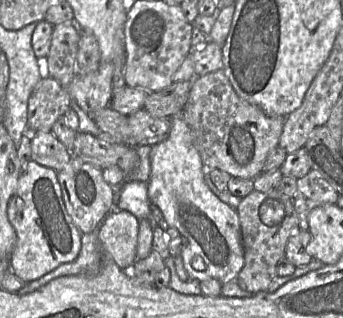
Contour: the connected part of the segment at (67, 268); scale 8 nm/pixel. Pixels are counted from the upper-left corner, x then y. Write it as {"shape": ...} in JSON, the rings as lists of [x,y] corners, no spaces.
{"shape":[[[98,229],[81,235],[81,249],[77,258],[62,264],[41,278],[27,282],[18,292],[19,295],[31,293],[50,281],[64,276],[94,276],[99,272],[99,260],[102,256],[102,246],[98,237]]]}

